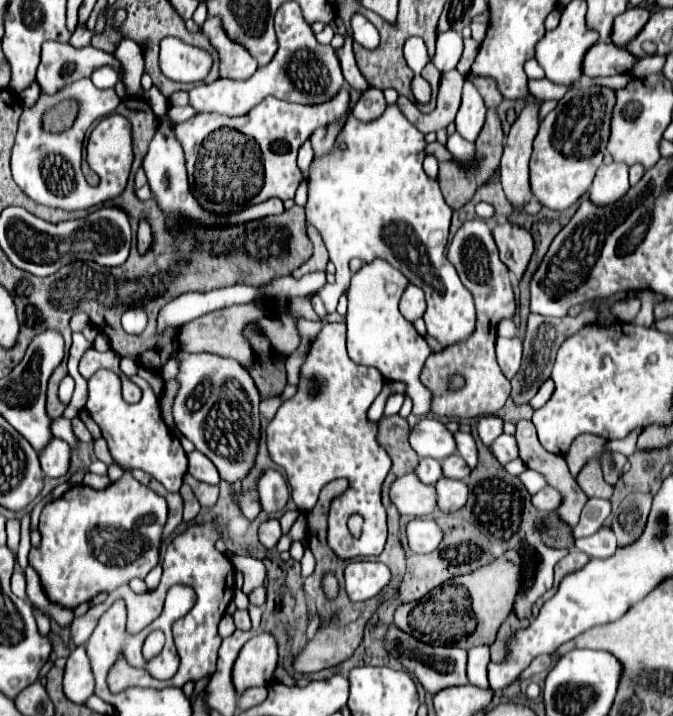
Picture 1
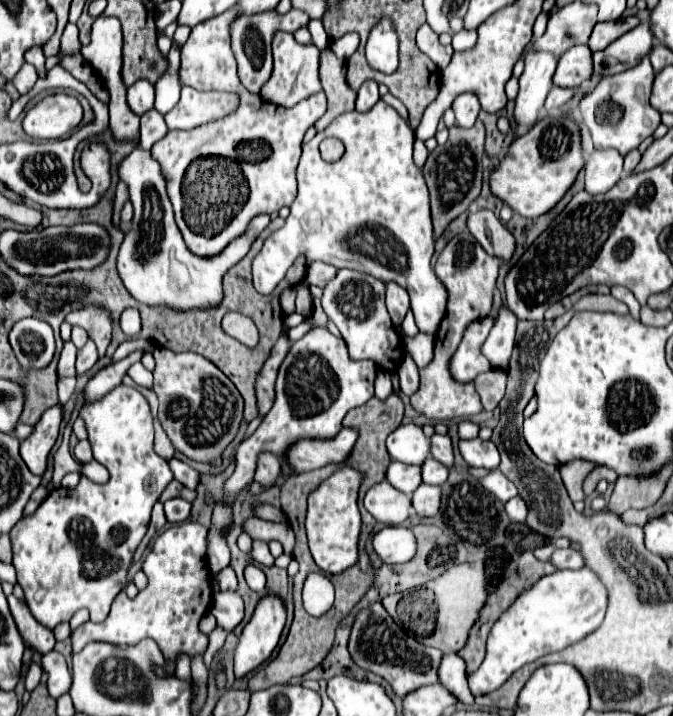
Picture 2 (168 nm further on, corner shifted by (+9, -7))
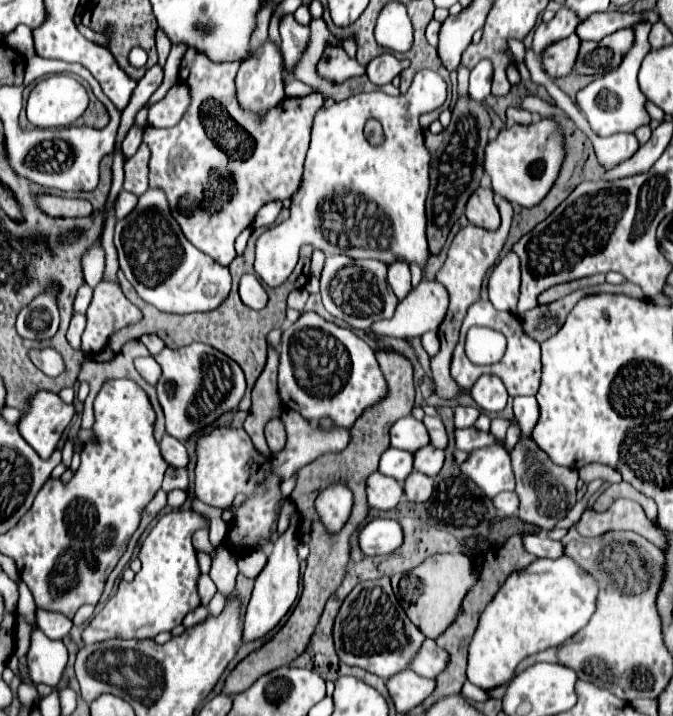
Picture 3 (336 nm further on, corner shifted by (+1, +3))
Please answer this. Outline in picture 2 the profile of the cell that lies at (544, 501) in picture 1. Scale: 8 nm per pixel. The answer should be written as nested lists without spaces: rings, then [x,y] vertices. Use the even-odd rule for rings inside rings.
[[[516,496],[516,498],[512,498],[512,500],[508,500],[506,504],[504,504],[504,510],[506,510],[506,514],[508,514],[508,518],[512,520],[512,522],[524,522],[526,520],[526,502],[520,498],[520,496]]]

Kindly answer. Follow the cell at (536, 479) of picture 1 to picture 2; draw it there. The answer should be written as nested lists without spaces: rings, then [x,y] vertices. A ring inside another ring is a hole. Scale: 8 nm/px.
[[[498,468],[490,470],[484,478],[480,478],[480,484],[502,502],[508,502],[508,498],[514,498],[518,494],[516,486]]]

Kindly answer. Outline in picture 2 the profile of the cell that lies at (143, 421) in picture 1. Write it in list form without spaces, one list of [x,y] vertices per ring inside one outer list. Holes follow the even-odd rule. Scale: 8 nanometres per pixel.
[[[124,384],[116,386],[102,400],[84,406],[80,410],[80,418],[86,422],[94,458],[108,468],[110,480],[106,484],[96,484],[82,476],[78,486],[72,490],[54,488],[34,514],[20,518],[20,522],[10,530],[12,564],[18,574],[18,584],[24,590],[24,598],[32,616],[46,628],[68,622],[80,608],[90,612],[92,622],[102,622],[108,616],[112,600],[120,590],[126,588],[126,572],[136,546],[146,534],[152,506],[174,478],[168,468],[168,460],[154,452],[150,406],[136,388]]]

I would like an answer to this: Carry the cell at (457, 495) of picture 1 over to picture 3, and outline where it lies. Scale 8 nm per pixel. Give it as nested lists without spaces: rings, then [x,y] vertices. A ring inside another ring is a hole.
[[[414,472],[414,476],[408,476],[408,482],[404,482],[404,492],[412,502],[426,502],[434,492],[434,480],[430,476]]]

